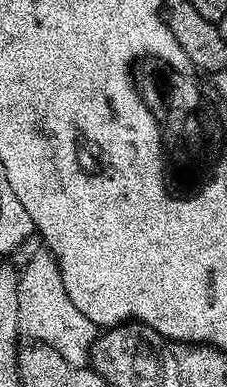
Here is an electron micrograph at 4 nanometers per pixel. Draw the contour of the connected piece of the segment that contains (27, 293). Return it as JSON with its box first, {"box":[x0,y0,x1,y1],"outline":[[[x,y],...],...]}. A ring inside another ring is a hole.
{"box":[17,252,97,368],"outline":[[[50,252],[42,253],[33,255],[28,260],[27,267],[19,274],[17,308],[20,331],[24,335],[28,334],[33,340],[32,343],[42,344],[57,351],[68,365],[76,368],[86,367],[97,342],[97,327],[84,314],[77,312],[77,304],[69,300],[59,263]]]}

